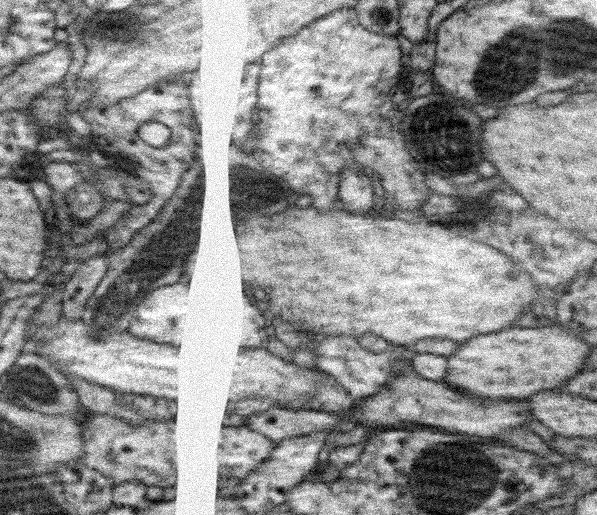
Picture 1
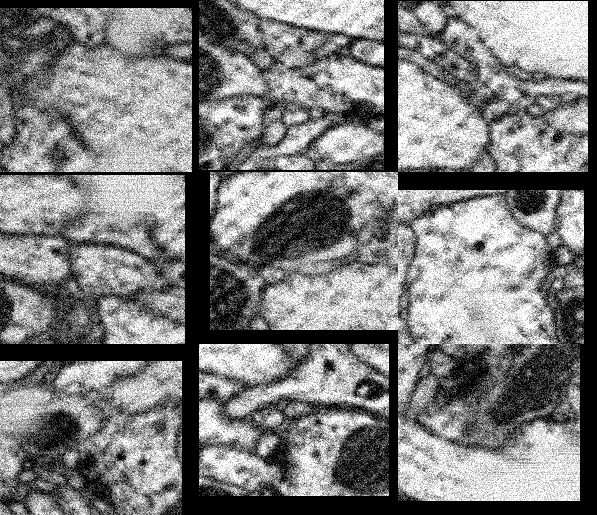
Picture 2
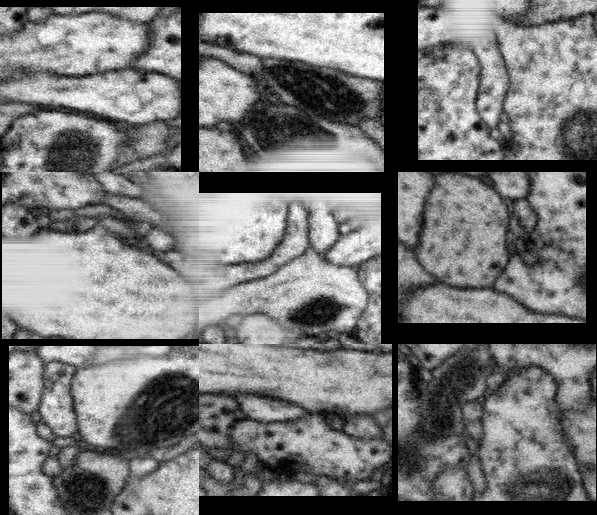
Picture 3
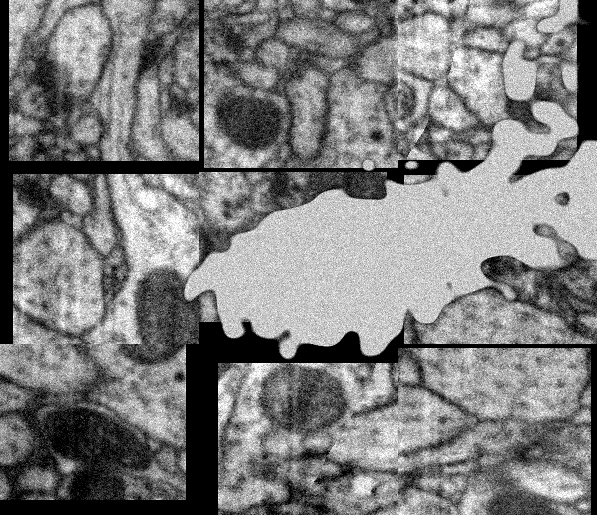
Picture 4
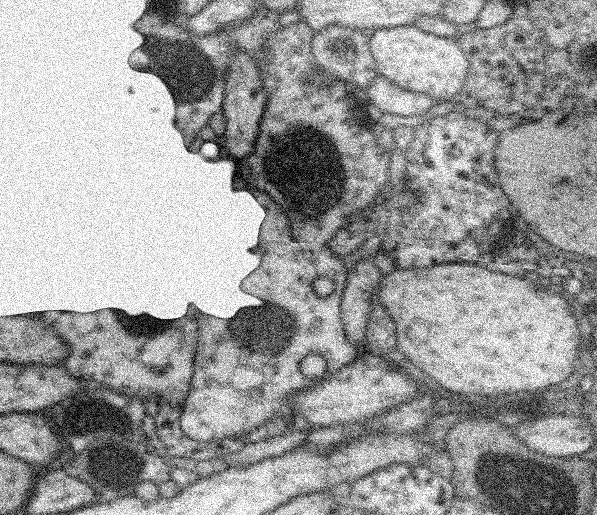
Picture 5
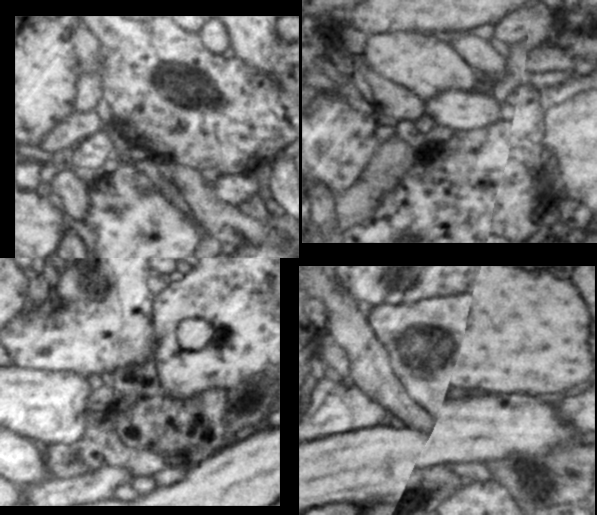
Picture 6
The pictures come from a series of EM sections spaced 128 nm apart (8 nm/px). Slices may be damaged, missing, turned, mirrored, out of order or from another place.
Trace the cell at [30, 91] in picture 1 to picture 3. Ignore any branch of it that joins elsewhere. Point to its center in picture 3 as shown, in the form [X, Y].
[425, 27]

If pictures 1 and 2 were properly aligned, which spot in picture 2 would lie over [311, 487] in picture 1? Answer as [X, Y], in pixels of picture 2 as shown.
[238, 453]

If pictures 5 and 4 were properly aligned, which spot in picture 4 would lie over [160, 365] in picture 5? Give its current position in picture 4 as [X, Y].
[160, 389]

